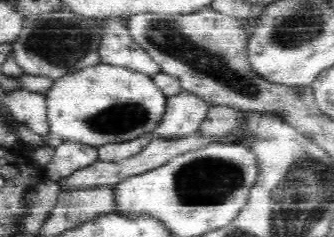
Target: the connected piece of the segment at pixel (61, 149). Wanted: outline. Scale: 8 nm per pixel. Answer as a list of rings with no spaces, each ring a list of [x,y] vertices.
[[[63,142],[54,148],[54,154],[45,166],[46,177],[55,182],[67,178],[76,170],[98,161],[98,147],[79,142]]]

